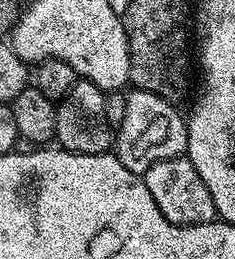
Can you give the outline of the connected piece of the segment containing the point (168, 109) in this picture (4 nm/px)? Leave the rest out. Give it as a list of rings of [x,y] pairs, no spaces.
[[[131,89],[126,92],[126,96],[125,117],[113,135],[113,153],[121,165],[125,165],[125,169],[143,176],[149,165],[157,165],[157,161],[165,161],[186,152],[187,120],[176,104],[148,91]]]

